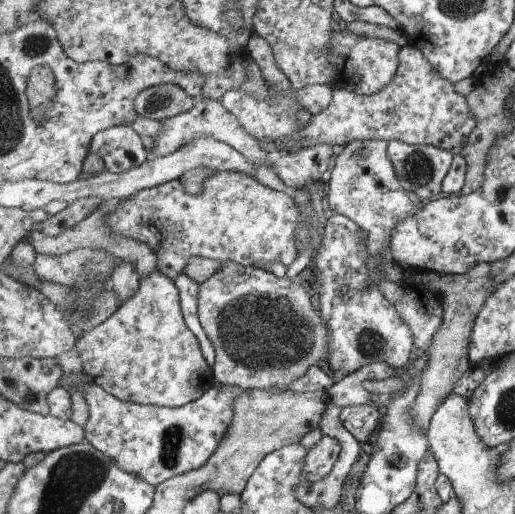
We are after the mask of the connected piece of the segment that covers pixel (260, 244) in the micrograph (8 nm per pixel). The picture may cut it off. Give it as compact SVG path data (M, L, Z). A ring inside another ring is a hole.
M221 171L217 174L209 177L204 182L204 190L198 195L192 195L186 191L185 185L180 181L180 179L171 181L170 183L165 183L150 189L145 189L139 191L132 197L123 200L119 204L118 208L112 213L104 218L104 222L112 228L112 231L116 233L134 238L138 241L143 241L149 244L151 248L157 253L158 256L158 268L163 271L167 276L170 276L173 280L176 280L179 273L183 273L187 262L191 256L203 257L217 259L221 262L224 261L237 261L238 263L247 265L255 265L259 267L267 267L273 263L283 263L288 267L291 266L295 259L299 255L298 240L297 240L297 230L298 230L298 220L300 218L301 210L296 204L296 200L293 198L290 192L276 191L274 188L268 187L267 185L261 184L255 176L246 176L245 174L240 174L236 171Z

